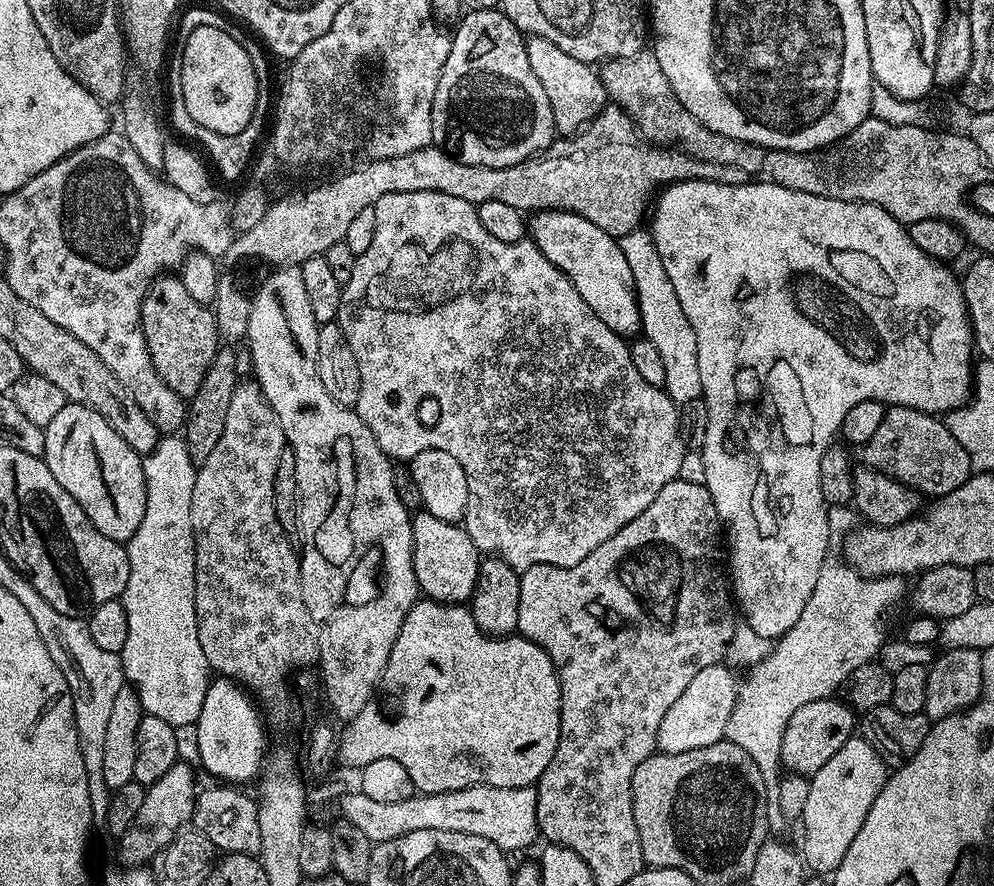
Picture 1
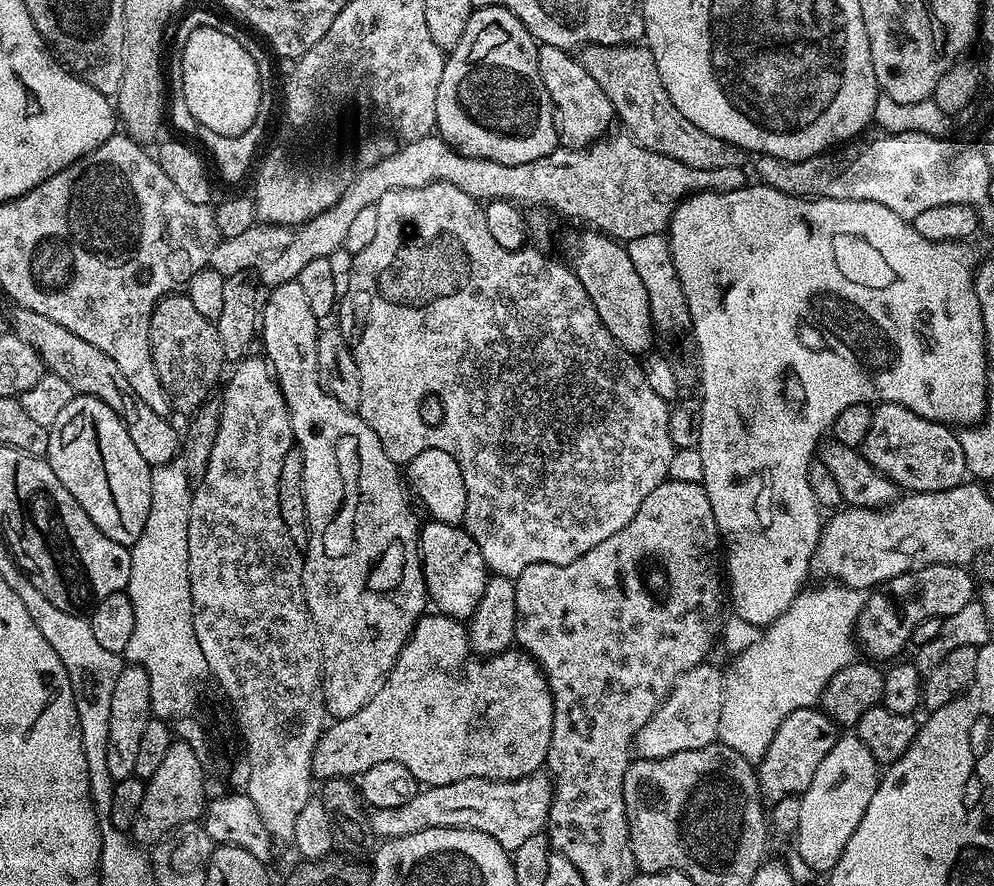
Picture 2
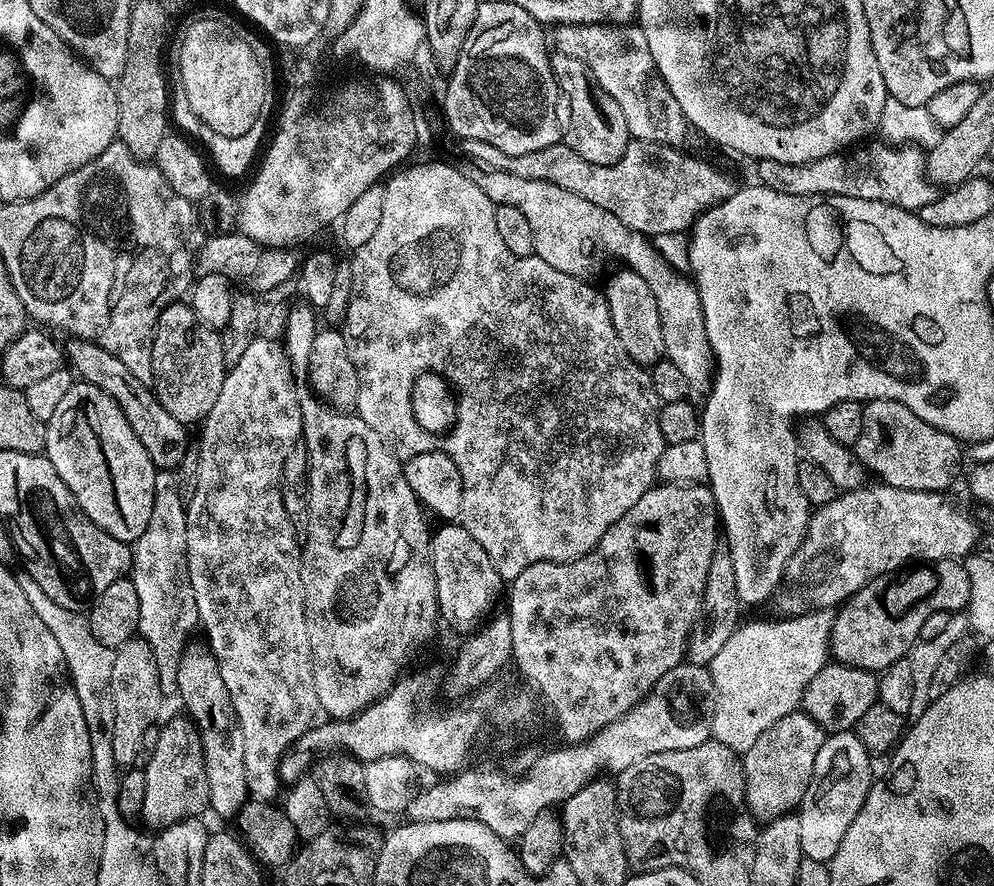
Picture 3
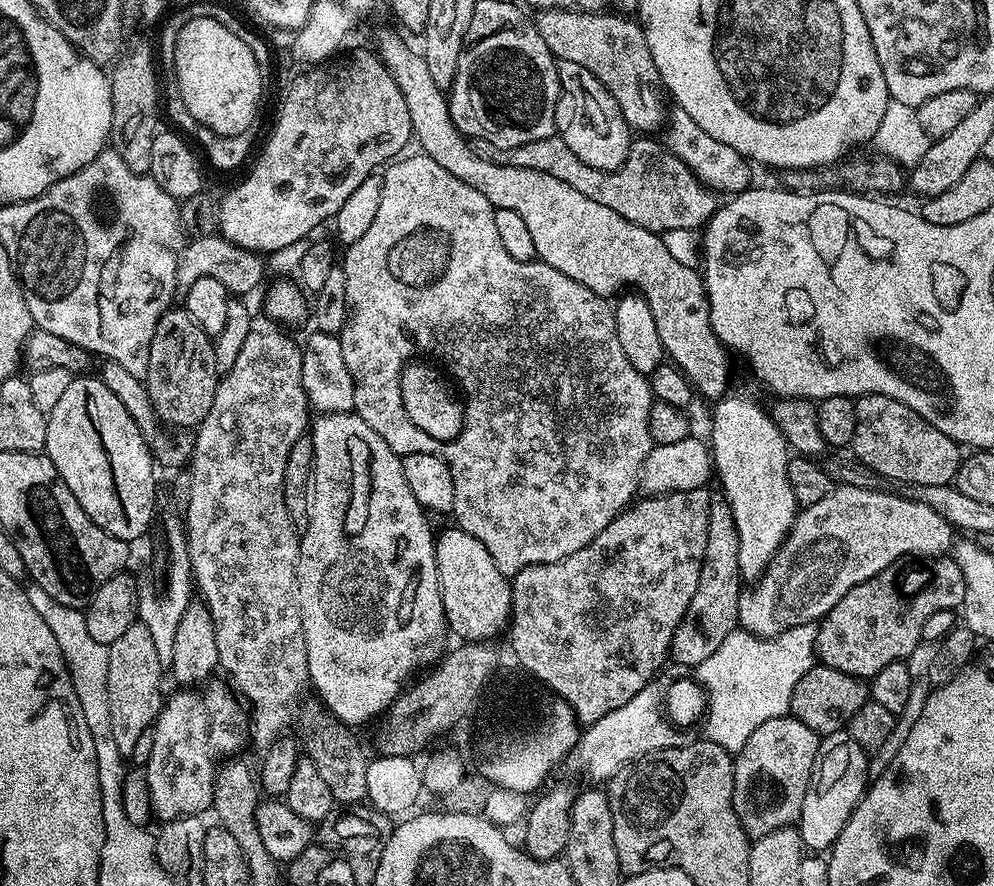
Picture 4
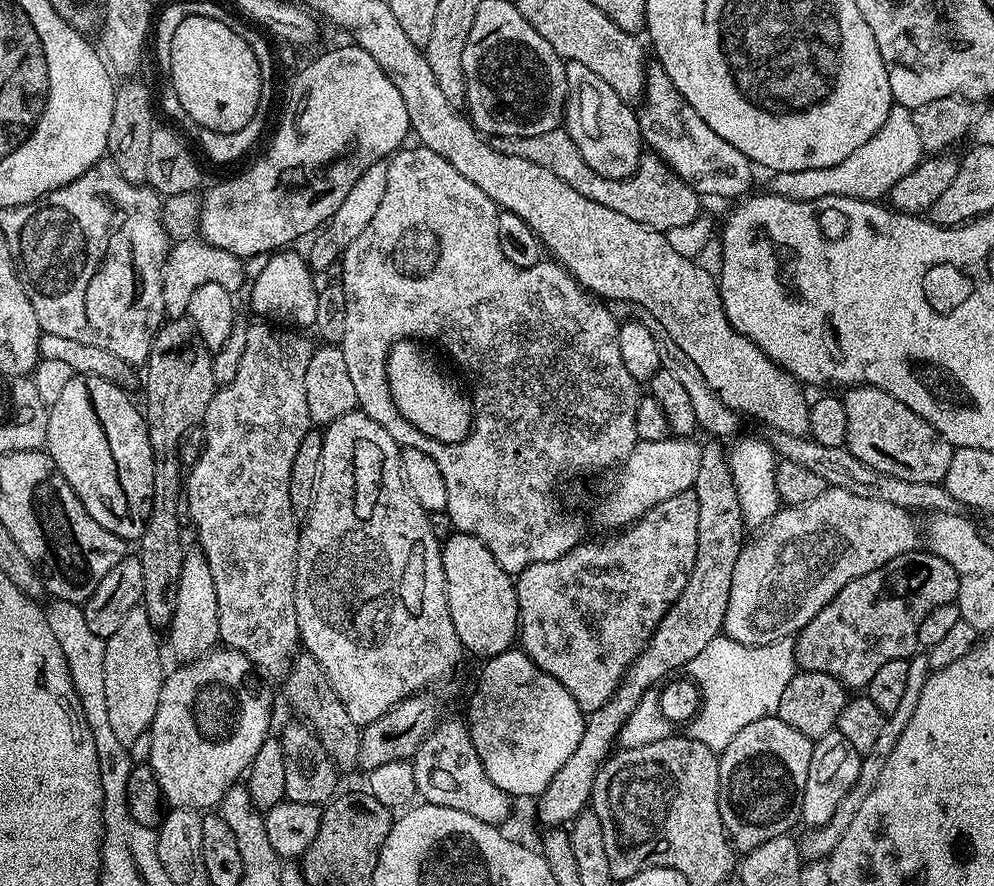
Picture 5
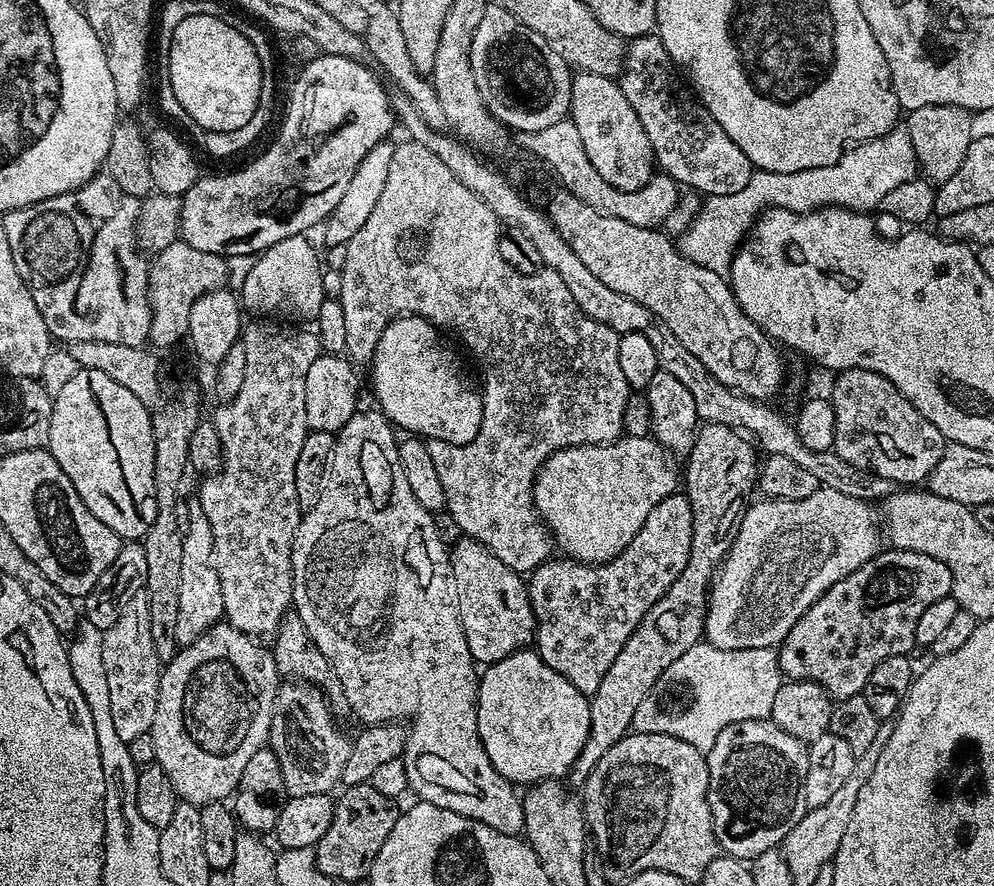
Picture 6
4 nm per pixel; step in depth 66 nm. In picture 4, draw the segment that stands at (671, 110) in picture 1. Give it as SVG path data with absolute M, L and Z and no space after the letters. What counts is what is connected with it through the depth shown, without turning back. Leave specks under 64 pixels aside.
M549 8L539 13L540 17L535 17L534 23L538 34L542 34L542 42L556 57L557 61L578 62L578 66L586 66L606 90L618 102L618 106L624 111L624 117L629 128L640 134L648 134L651 128L656 128L660 124L660 119L664 116L664 104L660 101L662 96L662 85L660 75L654 66L654 58L650 58L650 46L646 46L644 30L635 19L627 20L627 15L603 16L605 13L600 10L573 10L570 8Z

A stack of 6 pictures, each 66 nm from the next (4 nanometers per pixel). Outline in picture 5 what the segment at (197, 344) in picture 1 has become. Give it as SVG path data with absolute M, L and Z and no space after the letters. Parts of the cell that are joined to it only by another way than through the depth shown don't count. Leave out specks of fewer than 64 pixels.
M172 318L156 331L148 361L142 366L143 407L152 447L154 486L152 509L138 541L138 559L142 566L142 606L157 630L167 629L178 606L178 586L186 551L186 545L180 541L182 517L178 514L178 498L182 495L180 448L188 432L203 421L216 393L218 385L212 373L212 358L213 353L204 345L191 320Z

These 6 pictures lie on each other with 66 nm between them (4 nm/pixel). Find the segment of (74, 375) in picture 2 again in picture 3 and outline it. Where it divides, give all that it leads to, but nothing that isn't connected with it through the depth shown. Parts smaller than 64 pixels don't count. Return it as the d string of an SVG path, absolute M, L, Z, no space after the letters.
M72 338L67 342L69 344L66 344L66 360L71 371L83 383L93 384L106 390L118 402L131 429L138 435L142 446L146 447L147 456L151 458L152 464L157 469L161 471L177 469L184 460L185 454L190 450L187 427L176 418L172 418L170 414L166 414L165 408L157 401L153 389L140 382L134 374L130 374L122 360L112 352L102 350L102 346L92 344L89 340Z

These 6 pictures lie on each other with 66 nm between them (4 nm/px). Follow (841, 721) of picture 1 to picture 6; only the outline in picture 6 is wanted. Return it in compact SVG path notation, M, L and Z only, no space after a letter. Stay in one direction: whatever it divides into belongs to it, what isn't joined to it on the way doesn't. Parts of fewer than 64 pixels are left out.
M771 719L734 722L718 734L708 758L708 801L716 843L727 855L745 862L755 861L764 852L771 852L785 843L786 834L808 811L804 801L804 783L808 769L808 748L794 734L786 734Z

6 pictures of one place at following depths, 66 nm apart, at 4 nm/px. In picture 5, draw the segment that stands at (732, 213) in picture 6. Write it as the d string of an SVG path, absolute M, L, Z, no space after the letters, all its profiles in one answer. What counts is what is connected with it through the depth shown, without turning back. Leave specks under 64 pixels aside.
M893 103L886 122L882 122L882 130L870 138L870 142L862 142L850 158L838 162L832 168L815 168L814 170L794 170L778 172L771 177L771 191L778 196L791 200L817 200L823 196L849 196L855 200L875 200L887 197L900 178L910 174L926 153L922 146L922 138L918 138L918 126L914 126L912 109Z

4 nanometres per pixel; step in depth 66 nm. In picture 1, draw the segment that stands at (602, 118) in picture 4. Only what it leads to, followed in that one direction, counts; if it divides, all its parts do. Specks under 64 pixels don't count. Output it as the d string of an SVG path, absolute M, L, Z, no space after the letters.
M528 36L524 41L526 58L530 58L530 70L542 82L546 98L550 98L550 110L554 114L554 126L561 137L575 136L581 128L591 124L604 105L609 103L608 92L600 81L600 73L595 67L570 54L566 54L554 42L541 36Z

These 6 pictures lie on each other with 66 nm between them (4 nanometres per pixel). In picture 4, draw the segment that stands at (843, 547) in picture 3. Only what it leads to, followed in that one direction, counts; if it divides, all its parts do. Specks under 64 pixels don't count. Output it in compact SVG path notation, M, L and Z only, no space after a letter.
M840 484L833 487L826 498L807 505L797 515L780 548L772 555L762 575L752 589L741 591L738 602L739 627L753 636L776 636L794 626L816 624L854 586L874 578L890 565L905 558L923 558L945 555L953 547L954 529L938 514L922 502L907 500L895 491L884 492L880 488L863 488Z

